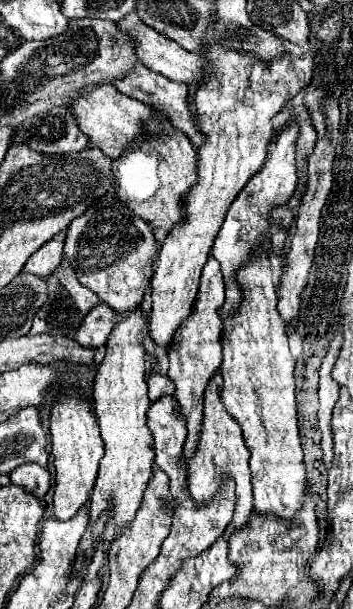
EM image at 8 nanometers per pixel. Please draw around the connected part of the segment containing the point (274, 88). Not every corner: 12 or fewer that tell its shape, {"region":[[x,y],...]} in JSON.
{"region":[[209,49],[199,181],[151,277],[149,335],[191,313],[223,217],[267,159],[271,119],[315,65]]}

